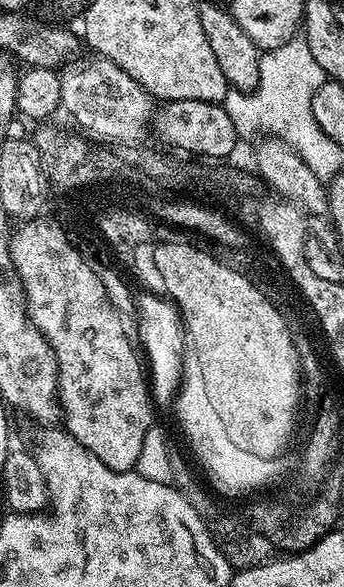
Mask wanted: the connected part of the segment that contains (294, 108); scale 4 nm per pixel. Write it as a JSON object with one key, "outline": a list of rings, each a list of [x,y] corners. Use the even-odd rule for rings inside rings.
{"outline":[[[303,45],[281,48],[273,57],[277,63],[271,63],[271,59],[270,54],[262,54],[259,85],[254,92],[246,93],[230,88],[225,94],[222,107],[235,125],[240,138],[266,135],[289,144],[287,127],[291,119],[301,119],[301,117],[314,119],[310,109],[312,99],[326,82],[327,76],[319,65],[315,65],[315,59]],[[290,59],[293,63],[288,63]]]}

